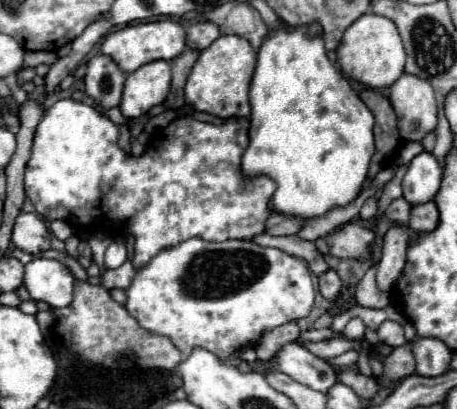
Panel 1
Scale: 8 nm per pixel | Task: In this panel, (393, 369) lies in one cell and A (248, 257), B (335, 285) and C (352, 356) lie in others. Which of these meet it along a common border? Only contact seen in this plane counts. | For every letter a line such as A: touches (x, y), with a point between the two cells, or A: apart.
A: apart
B: apart
C: apart

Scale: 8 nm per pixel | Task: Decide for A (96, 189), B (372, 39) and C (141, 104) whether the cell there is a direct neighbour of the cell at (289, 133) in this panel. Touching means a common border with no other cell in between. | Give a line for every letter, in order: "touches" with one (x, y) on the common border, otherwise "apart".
A: touches (259, 173)
B: touches (342, 72)
C: apart

